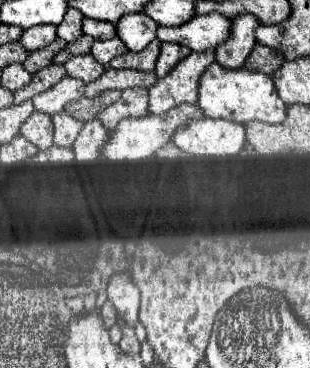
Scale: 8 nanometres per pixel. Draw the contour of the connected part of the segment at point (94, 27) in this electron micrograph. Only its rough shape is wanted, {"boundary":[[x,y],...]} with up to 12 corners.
{"boundary":[[84,18],[82,32],[94,40],[116,36],[112,22]]}

